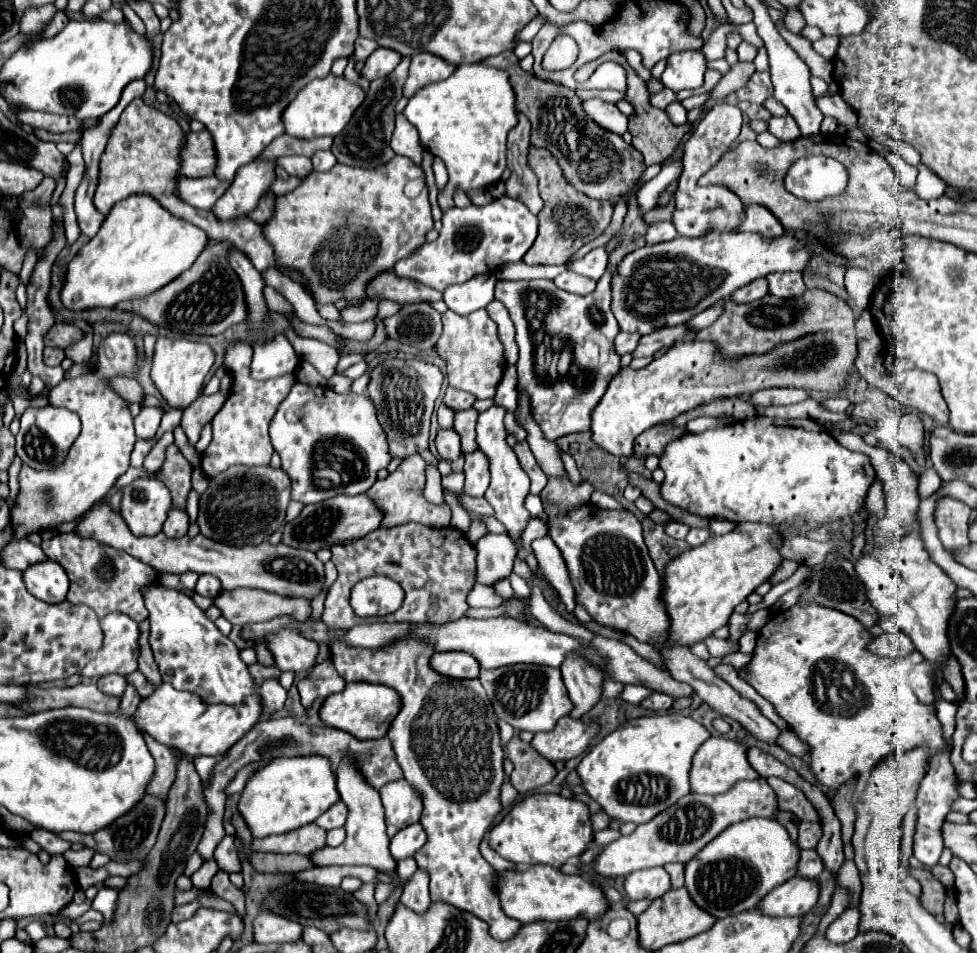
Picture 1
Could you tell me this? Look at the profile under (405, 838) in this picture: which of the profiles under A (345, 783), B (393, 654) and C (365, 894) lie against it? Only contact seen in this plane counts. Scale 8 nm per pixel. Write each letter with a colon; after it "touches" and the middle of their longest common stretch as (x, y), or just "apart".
A: touches (390, 852)
B: touches (426, 838)
C: apart

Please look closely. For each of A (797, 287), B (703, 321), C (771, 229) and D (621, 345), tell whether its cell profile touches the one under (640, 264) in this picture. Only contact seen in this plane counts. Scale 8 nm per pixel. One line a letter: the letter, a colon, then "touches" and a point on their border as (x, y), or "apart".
A: touches (783, 272)
B: touches (705, 309)
C: touches (761, 234)
D: touches (630, 332)

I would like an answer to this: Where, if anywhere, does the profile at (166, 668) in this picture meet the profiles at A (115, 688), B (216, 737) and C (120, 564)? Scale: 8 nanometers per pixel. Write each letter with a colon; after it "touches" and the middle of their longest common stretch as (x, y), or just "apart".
A: apart
B: touches (203, 701)
C: touches (144, 598)

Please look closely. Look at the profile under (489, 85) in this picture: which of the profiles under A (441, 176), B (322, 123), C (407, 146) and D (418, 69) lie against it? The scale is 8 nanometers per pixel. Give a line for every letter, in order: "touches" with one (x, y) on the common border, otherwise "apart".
A: touches (445, 168)
B: apart
C: touches (415, 128)
D: touches (434, 82)

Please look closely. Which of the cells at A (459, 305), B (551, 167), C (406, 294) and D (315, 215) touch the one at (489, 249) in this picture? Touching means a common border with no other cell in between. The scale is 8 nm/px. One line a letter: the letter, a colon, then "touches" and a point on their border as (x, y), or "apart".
A: touches (469, 279)
B: touches (535, 237)
C: touches (417, 282)
D: touches (408, 256)

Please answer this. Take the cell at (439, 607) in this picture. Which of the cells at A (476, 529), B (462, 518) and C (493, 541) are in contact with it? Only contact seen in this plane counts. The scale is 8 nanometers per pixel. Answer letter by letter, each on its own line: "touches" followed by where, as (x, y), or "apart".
A: touches (468, 541)
B: touches (457, 529)
C: touches (475, 564)

